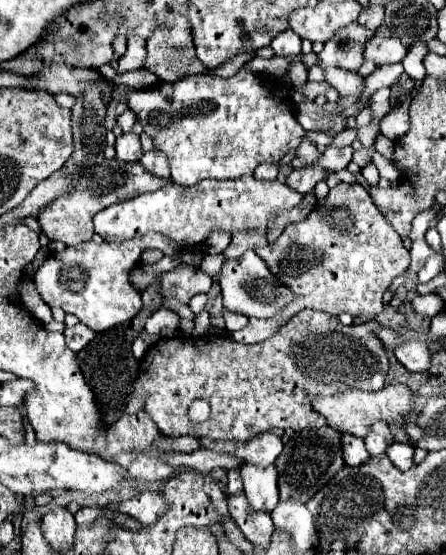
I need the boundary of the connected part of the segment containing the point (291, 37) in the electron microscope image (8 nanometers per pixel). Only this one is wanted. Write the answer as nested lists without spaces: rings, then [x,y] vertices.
[[[286,29],[272,39],[270,47],[280,57],[292,57],[292,55],[300,53],[300,37],[292,29]]]

